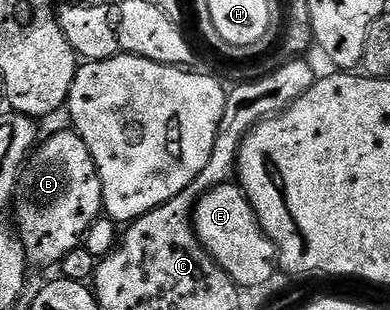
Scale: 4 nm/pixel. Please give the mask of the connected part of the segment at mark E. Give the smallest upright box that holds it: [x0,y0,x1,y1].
[192,182,278,289]

